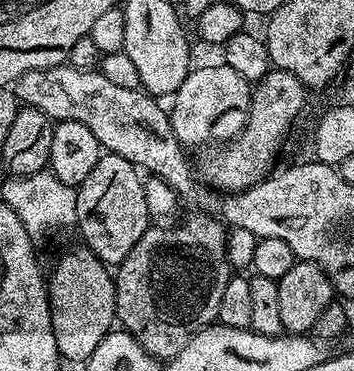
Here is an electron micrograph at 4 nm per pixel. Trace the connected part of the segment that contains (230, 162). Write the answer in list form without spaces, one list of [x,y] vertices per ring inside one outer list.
[[[269,68],[263,81],[259,82],[258,88],[253,92],[248,122],[245,123],[242,132],[231,141],[221,144],[215,150],[217,153],[205,163],[205,182],[208,180],[214,188],[224,189],[225,194],[238,193],[241,189],[257,185],[273,172],[277,164],[276,156],[279,155],[280,148],[283,147],[284,140],[296,121],[292,113],[300,109],[299,103],[292,101],[287,87],[284,86],[284,80],[289,80],[289,77],[290,74],[285,69]]]

